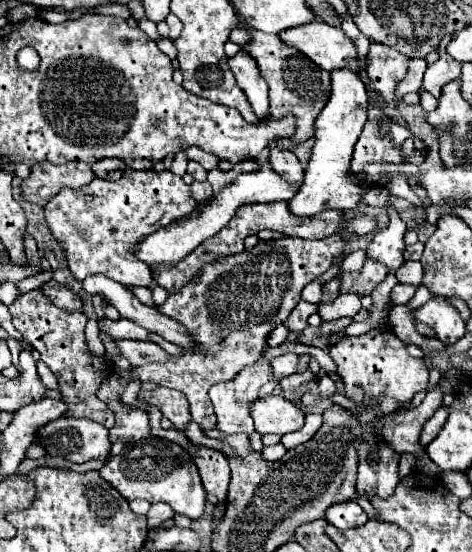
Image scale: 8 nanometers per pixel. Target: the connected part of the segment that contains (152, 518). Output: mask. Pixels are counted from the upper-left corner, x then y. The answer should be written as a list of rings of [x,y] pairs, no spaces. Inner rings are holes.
[[[154,503],[152,507],[150,507],[150,511],[148,511],[148,527],[150,529],[156,529],[156,527],[160,527],[164,521],[168,521],[168,519],[172,519],[174,517],[174,511],[172,511],[172,507],[168,505],[168,503]]]

